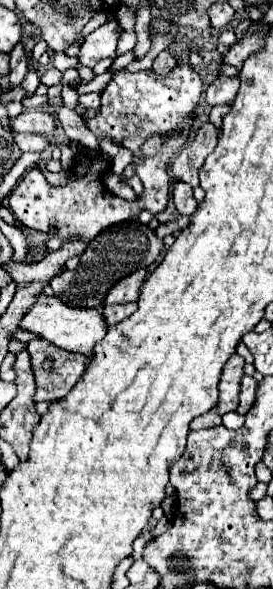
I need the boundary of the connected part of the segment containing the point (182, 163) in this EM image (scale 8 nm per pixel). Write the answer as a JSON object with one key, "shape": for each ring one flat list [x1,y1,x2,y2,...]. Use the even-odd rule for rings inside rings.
{"shape":[[205,121,203,127,197,131,195,139,187,147,183,147,175,157,175,161,171,163,173,179,185,181,185,183,191,183,191,187,197,187,199,185,197,171,203,165,205,157,215,149,217,135,219,135,219,129,209,121]]}

